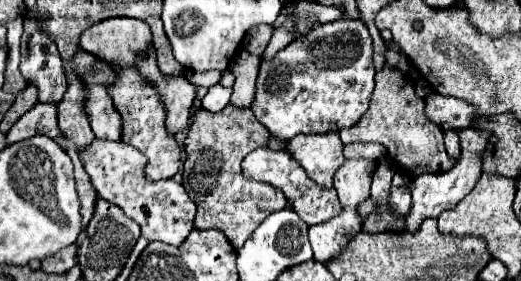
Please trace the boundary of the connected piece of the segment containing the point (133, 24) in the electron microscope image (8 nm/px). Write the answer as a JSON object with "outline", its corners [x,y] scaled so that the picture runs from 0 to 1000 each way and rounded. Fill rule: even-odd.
{"outline":[[[207,64],[188,78],[157,114],[154,135],[157,178],[180,192],[184,206],[211,228],[223,256],[219,299],[203,306],[211,349],[219,356],[223,391],[234,413],[234,505],[265,527],[284,562],[280,633],[288,641],[319,641],[330,633],[349,577],[345,577],[345,512],[319,463],[319,384],[299,327],[299,313],[269,263],[261,221],[269,192],[280,192],[292,171],[292,114],[288,93],[261,64]]]}

